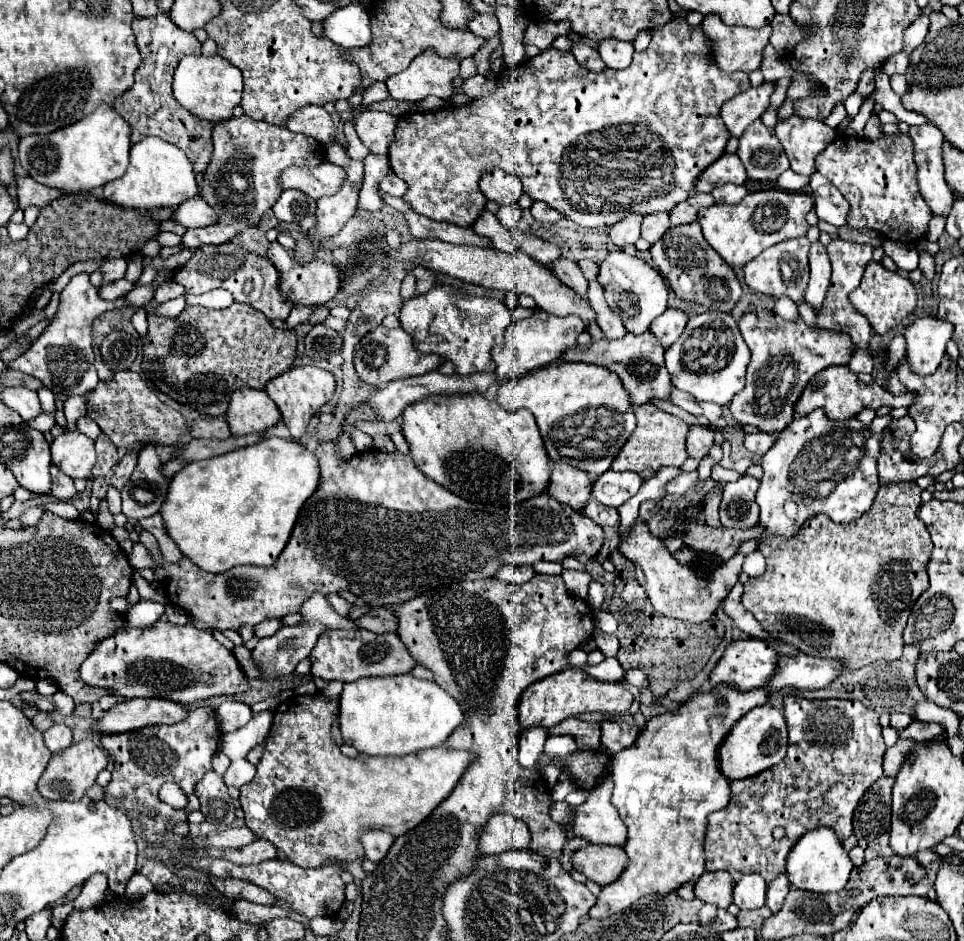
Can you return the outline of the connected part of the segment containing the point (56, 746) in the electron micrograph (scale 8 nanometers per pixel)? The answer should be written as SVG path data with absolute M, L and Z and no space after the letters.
M54 724L44 732L44 744L50 752L62 752L72 744L72 732L64 724Z

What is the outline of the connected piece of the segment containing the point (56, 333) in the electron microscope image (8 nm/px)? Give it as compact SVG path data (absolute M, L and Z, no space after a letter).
M80 272L80 274L72 276L68 286L60 294L60 308L56 312L56 318L48 324L48 328L42 332L42 336L32 342L30 350L26 350L22 356L18 356L16 360L12 360L6 366L42 380L46 388L50 388L52 392L62 394L66 398L94 390L100 380L98 380L98 374L94 368L96 356L92 354L94 350L92 350L92 340L90 340L90 326L100 314L121 310L123 306L123 298L113 302L104 302L98 296L98 290L90 284L90 274Z

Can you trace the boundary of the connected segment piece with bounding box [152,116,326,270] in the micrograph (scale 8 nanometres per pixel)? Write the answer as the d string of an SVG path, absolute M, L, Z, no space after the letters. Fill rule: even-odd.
M248 116L232 118L232 120L226 120L214 126L212 140L214 140L214 154L212 154L208 168L204 170L206 176L202 180L201 193L202 198L208 200L208 204L220 214L220 218L210 228L188 230L182 236L184 248L172 254L168 260L162 260L160 256L156 256L152 264L158 270L164 270L164 268L178 270L194 256L196 250L192 248L200 248L208 244L212 246L224 244L232 240L238 232L246 230L248 226L258 224L258 220L262 220L262 216L274 206L274 202L280 196L280 186L276 184L276 178L284 168L318 166L322 164L322 158L326 158L322 146L316 140L290 132L288 128L280 128L268 122L256 122ZM246 170L250 170L250 174Z

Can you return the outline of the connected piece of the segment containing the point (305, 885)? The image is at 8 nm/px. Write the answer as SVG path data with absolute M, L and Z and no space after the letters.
M212 858L208 872L210 872L210 876L220 878L220 880L226 880L226 878L248 880L248 882L268 890L270 894L274 894L278 900L288 902L296 912L300 912L308 918L314 918L314 916L334 918L344 902L344 882L340 880L340 874L342 874L340 864L328 864L328 866L322 866L316 870L306 870L284 858L274 858L274 860L266 860L260 864L252 864L252 866L238 866L226 858Z

